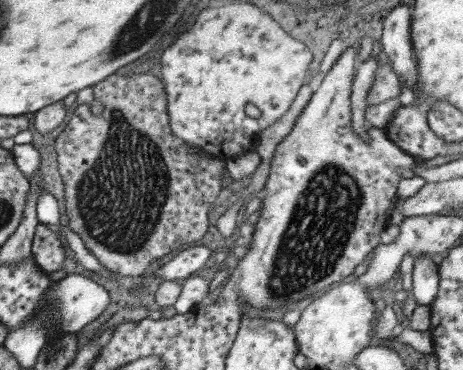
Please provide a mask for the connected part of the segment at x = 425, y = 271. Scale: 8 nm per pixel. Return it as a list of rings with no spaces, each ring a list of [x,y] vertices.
[[[418,257],[413,261],[411,294],[418,305],[429,305],[436,297],[439,284],[437,267],[430,257]]]

